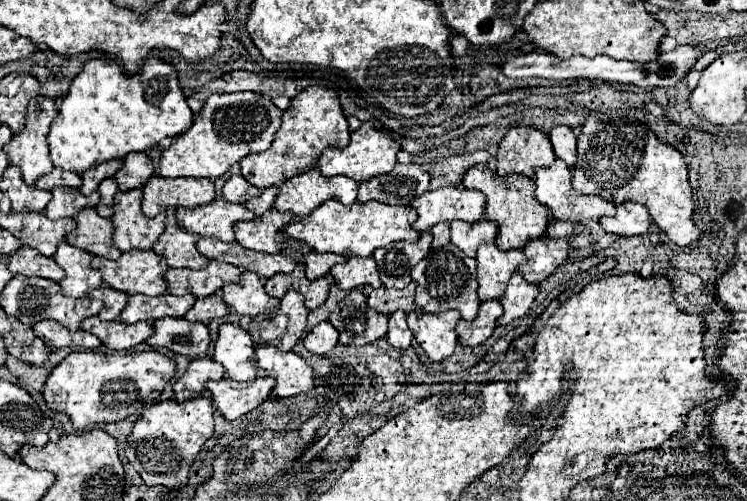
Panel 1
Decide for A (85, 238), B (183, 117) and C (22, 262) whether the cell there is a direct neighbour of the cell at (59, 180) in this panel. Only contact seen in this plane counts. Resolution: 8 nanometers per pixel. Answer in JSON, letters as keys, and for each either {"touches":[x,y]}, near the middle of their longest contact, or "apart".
{"A":"apart","B":{"touches":[67,170]},"C":"apart"}

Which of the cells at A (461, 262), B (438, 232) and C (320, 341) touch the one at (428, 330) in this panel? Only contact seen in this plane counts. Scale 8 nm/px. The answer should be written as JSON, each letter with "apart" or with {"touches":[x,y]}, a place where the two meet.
{"A":{"touches":[444,311]},"B":"apart","C":"apart"}

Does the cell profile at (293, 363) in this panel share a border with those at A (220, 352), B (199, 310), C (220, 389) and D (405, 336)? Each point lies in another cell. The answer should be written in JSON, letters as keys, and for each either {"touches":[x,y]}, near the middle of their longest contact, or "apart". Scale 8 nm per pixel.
{"A":{"touches":[256,362]},"B":"apart","C":{"touches":[269,376]},"D":"apart"}

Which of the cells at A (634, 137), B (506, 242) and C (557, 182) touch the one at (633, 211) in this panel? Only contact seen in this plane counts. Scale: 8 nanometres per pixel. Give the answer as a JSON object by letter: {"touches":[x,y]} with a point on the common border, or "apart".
{"A":{"touches":[638,203]},"B":"apart","C":{"touches":[609,216]}}

